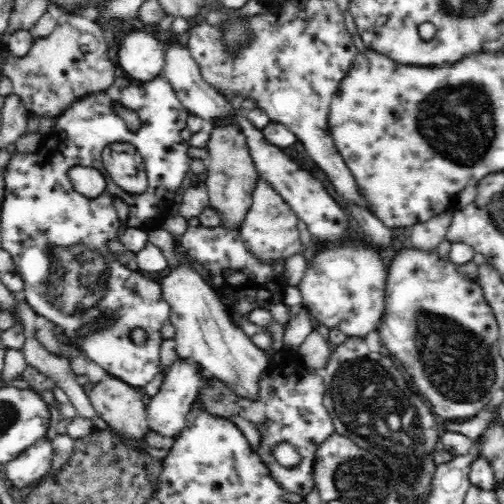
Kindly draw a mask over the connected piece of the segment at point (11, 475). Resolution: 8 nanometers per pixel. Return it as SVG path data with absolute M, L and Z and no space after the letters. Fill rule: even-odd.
M47 436L38 439L17 459L6 463L6 476L16 488L37 483L50 471L53 458L52 442Z

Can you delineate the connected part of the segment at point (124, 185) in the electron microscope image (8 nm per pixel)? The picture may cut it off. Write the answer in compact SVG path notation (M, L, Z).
M112 143L102 151L103 165L121 190L130 194L142 194L147 186L147 174L143 158L130 143Z

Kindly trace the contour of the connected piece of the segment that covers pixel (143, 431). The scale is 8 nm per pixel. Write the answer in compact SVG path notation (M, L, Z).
M106 376L89 393L89 400L96 414L106 421L110 430L120 436L120 439L146 440L145 436L150 432L146 404L142 402L142 394L138 394L132 386L129 386L123 380L115 378L115 376Z

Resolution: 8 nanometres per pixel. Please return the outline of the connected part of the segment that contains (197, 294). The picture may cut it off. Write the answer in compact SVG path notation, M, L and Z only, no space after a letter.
M190 265L172 267L170 274L159 279L158 282L161 284L164 300L170 305L171 311L168 322L176 328L177 359L188 359L194 363L199 363L207 376L224 384L238 398L257 401L260 382L262 382L262 376L268 368L269 356L264 353L264 350L254 346L251 338L246 336L237 324L234 324L233 318L229 316L229 312L221 303L218 293L214 292L212 287Z

